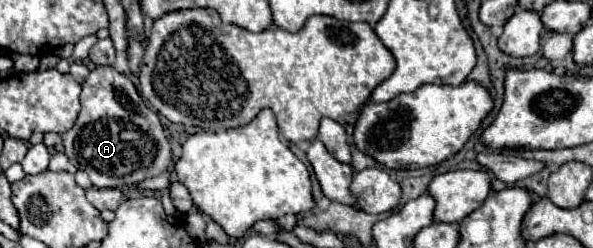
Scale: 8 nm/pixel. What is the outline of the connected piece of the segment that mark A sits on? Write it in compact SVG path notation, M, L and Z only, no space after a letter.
M96 66L82 82L80 116L62 136L68 160L84 170L96 188L122 188L154 178L172 164L172 150L164 126L136 92L134 82L112 66Z

